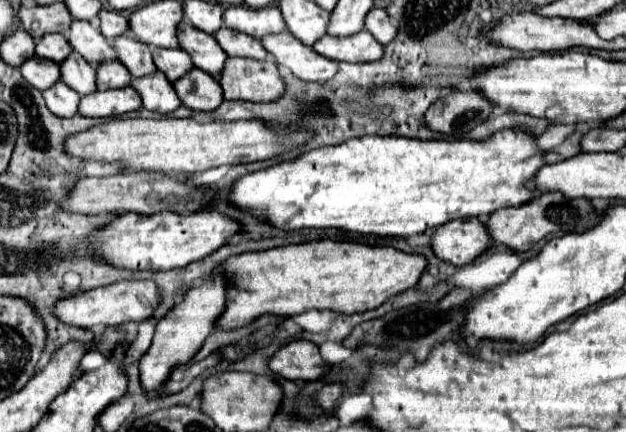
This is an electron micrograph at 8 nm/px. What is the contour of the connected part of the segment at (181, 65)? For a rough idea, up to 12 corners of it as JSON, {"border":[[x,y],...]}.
{"border":[[151,46],[155,66],[171,82],[193,68],[185,50]]}

